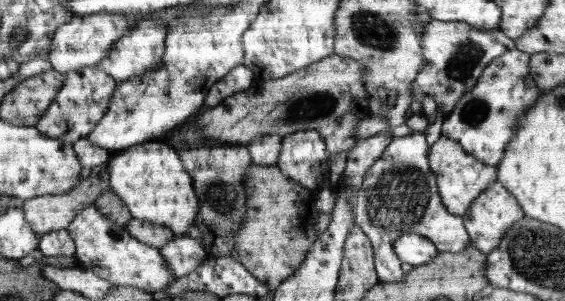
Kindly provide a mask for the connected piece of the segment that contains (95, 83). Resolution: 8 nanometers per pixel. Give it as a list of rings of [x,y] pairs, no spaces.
[[[98,66],[82,67],[76,71],[66,72],[62,90],[55,96],[51,107],[35,127],[44,136],[53,137],[56,140],[75,143],[78,139],[84,139],[106,115],[111,96],[117,86],[115,77],[110,76]]]

